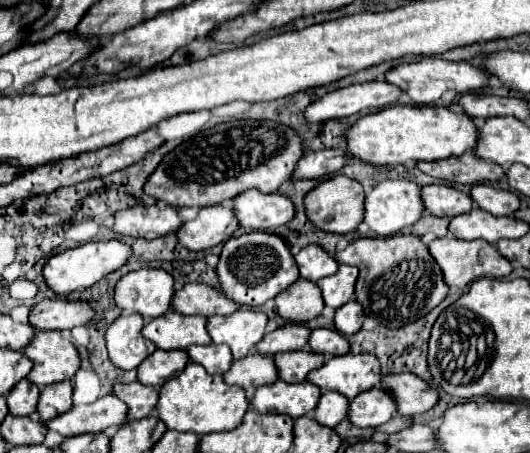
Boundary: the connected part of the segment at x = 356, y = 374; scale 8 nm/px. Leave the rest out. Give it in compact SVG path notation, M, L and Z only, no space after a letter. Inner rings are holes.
M346 353L332 357L320 369L308 375L308 381L322 391L338 391L348 399L368 391L380 383L380 361L368 353Z

